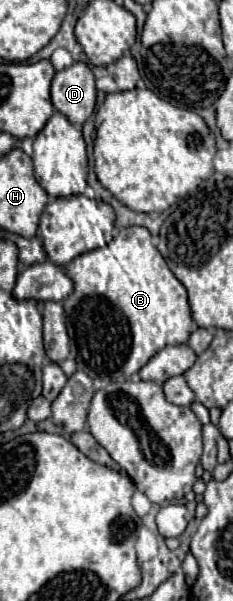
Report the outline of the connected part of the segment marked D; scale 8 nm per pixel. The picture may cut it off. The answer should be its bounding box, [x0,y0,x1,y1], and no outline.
[51,62,95,126]

